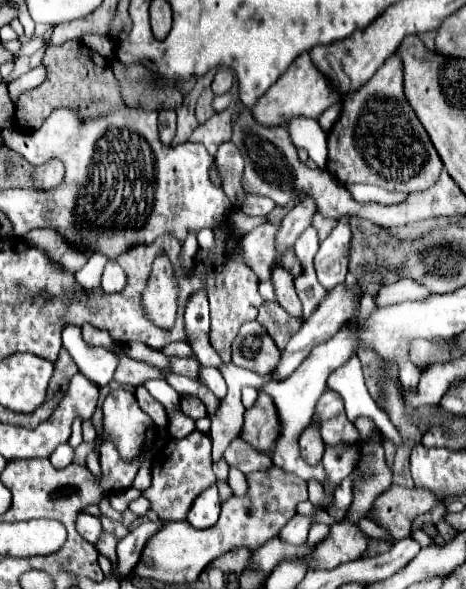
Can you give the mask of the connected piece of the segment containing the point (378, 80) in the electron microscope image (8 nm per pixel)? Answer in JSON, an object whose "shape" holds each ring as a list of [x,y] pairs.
{"shape":[[[397,56],[385,60],[375,76],[357,92],[343,98],[343,112],[329,136],[327,172],[339,184],[375,184],[389,192],[421,192],[431,188],[443,162],[425,128],[403,94],[403,66]]]}

